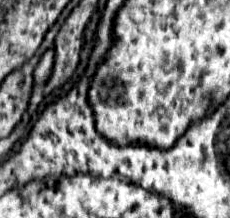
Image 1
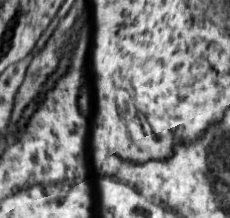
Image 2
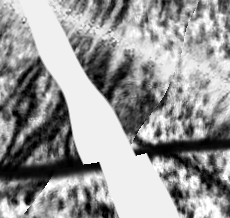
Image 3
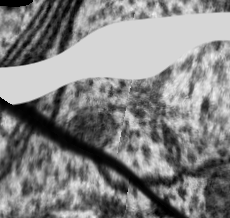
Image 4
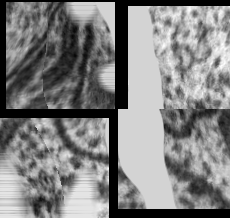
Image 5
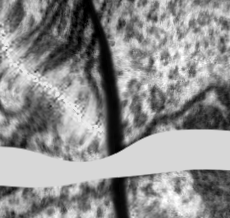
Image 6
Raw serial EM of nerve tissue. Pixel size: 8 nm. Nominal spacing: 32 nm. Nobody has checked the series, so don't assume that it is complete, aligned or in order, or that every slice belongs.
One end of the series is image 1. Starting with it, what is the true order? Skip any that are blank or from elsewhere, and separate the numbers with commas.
1, 3, 5, 6, 2, 4

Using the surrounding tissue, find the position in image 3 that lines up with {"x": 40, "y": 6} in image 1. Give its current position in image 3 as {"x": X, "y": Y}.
{"x": 28, "y": 47}

